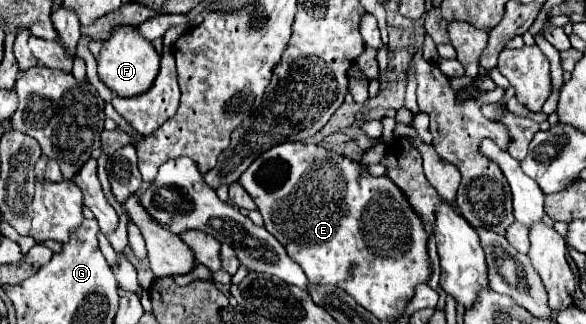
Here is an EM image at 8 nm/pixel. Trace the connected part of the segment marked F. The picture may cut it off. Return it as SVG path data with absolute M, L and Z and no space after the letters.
M117 25L113 27L111 37L101 47L101 53L97 57L97 73L99 79L119 97L141 95L153 85L159 73L159 55L153 43L139 33L137 25Z

